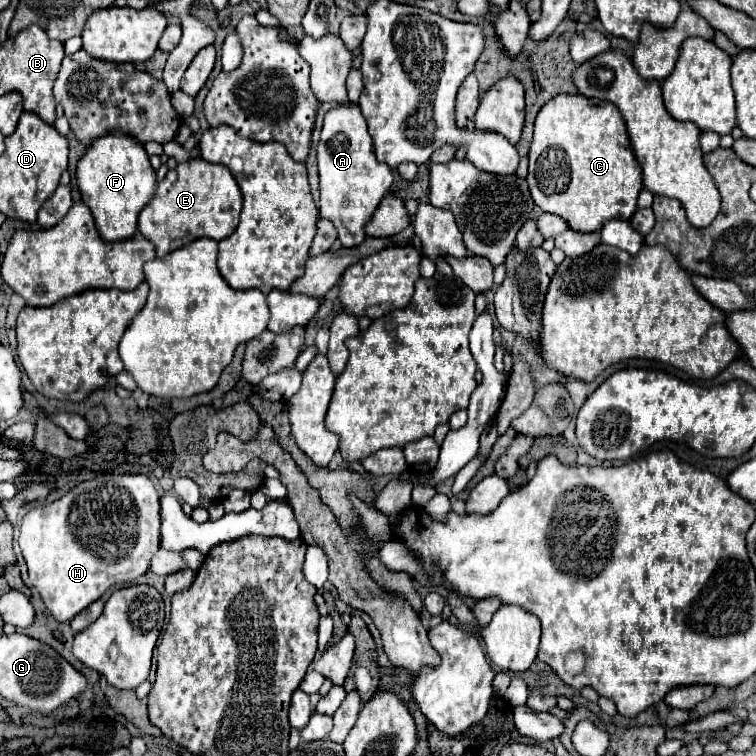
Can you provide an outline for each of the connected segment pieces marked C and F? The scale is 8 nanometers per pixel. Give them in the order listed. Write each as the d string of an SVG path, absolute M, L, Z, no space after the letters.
M560 93L550 99L536 115L534 139L528 153L528 185L534 203L546 211L560 215L570 223L574 231L590 233L598 231L602 223L610 219L630 219L636 211L636 199L642 189L642 171L634 161L634 153L628 141L624 119L616 105L608 101L588 99L584 95Z
M116 133L100 137L94 147L88 147L86 155L78 161L76 181L82 201L90 207L96 229L106 243L126 241L124 237L132 237L138 231L136 221L140 209L156 195L158 187L156 171L150 165L144 145L128 137L118 137Z

